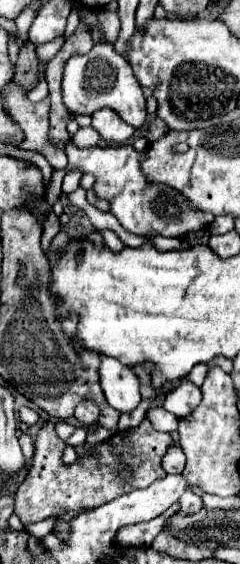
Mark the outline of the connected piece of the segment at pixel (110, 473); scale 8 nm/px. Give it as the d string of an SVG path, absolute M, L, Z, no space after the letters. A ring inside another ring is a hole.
M144 420L139 426L130 429L124 436L110 438L98 446L80 446L76 448L78 454L86 454L84 460L74 462L72 466L66 466L62 462L62 454L66 448L66 442L58 438L54 424L44 422L36 436L36 452L30 466L28 476L20 484L16 492L16 514L22 520L24 526L40 522L48 516L58 516L66 510L88 510L98 508L104 502L110 502L118 498L120 494L126 494L134 488L150 486L156 478L164 476L164 470L160 466L160 460L168 446L172 444L172 438L166 432L158 432L150 426L148 420ZM90 450L98 450L100 458L92 458ZM82 472L82 474L80 474Z

